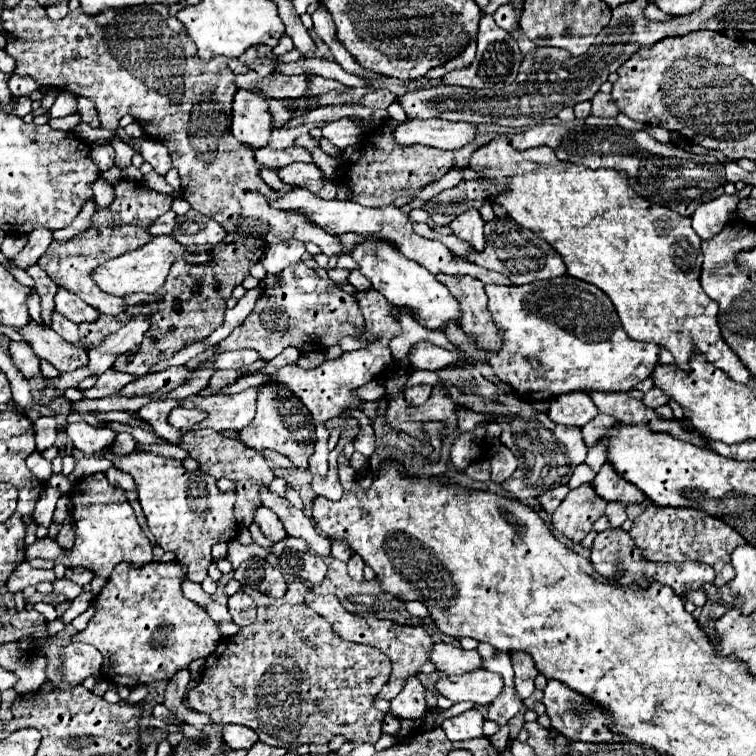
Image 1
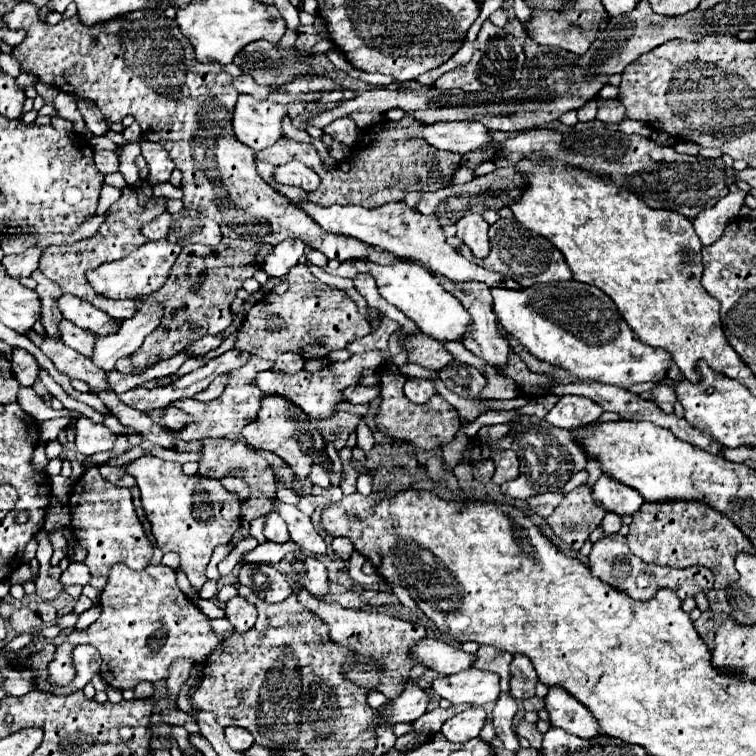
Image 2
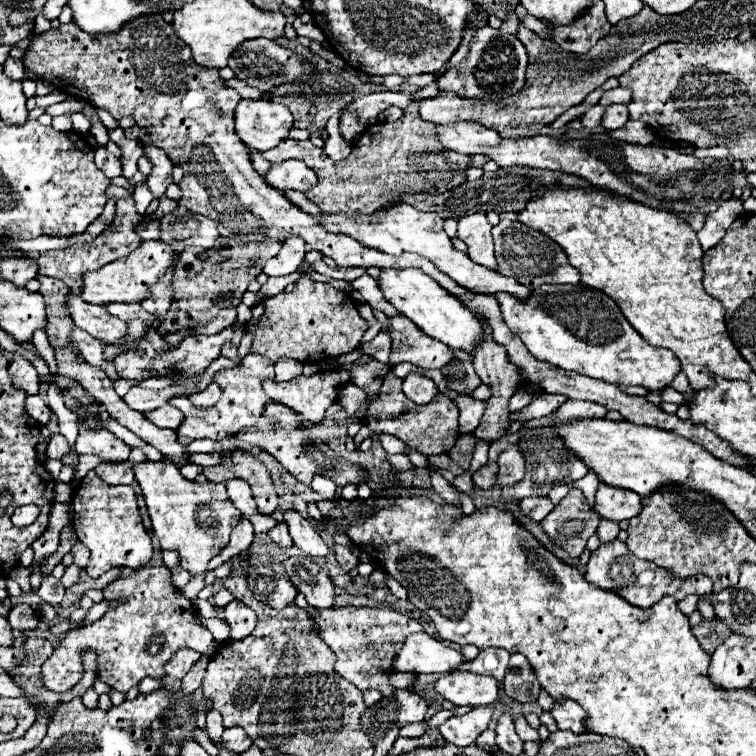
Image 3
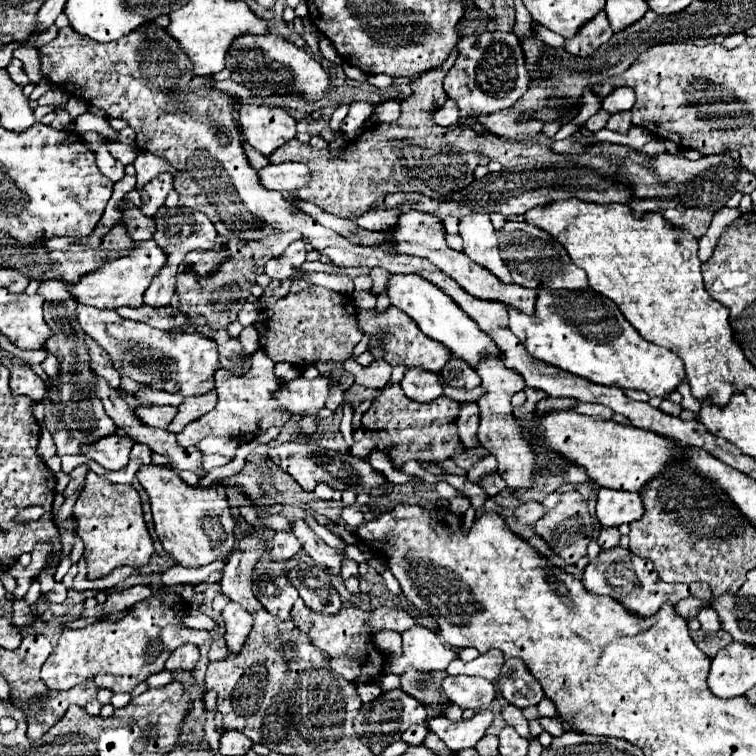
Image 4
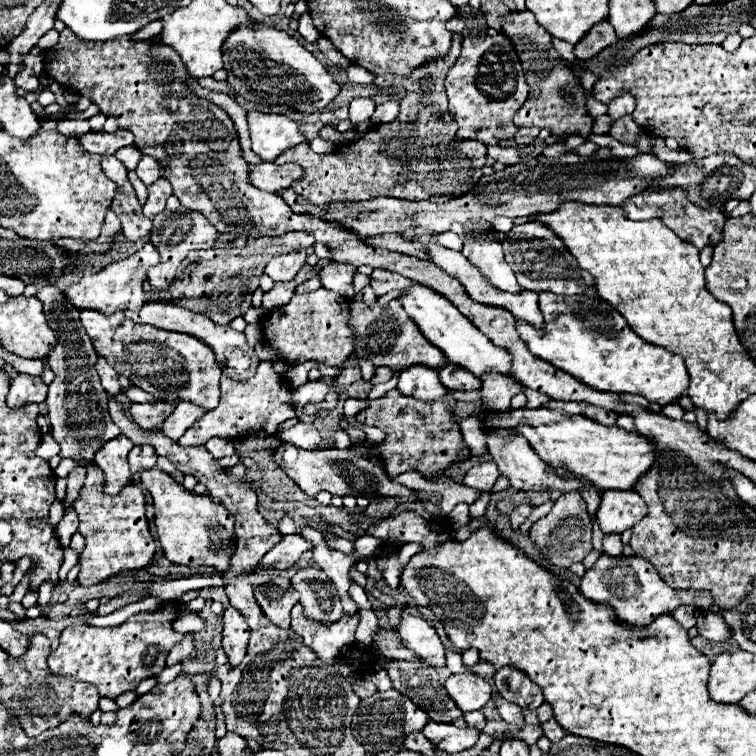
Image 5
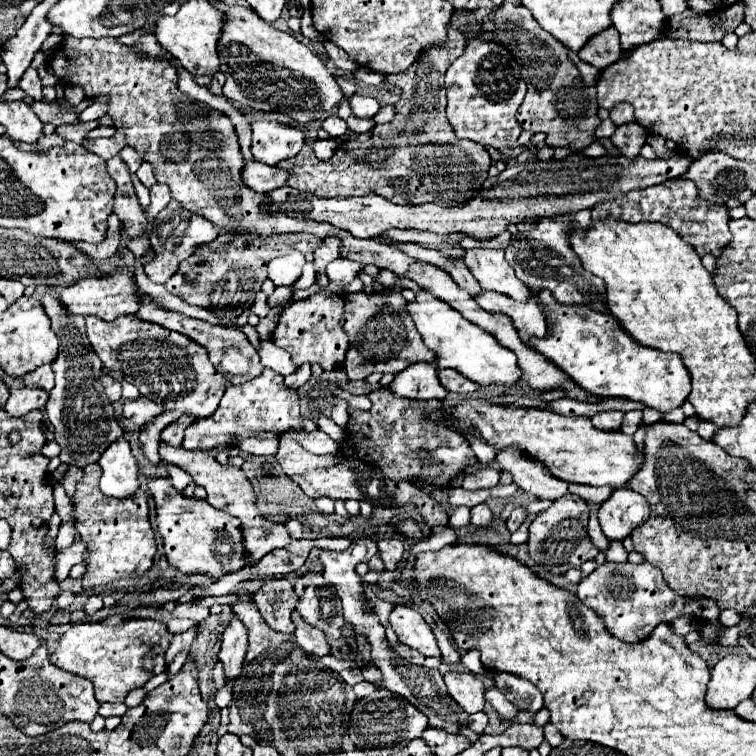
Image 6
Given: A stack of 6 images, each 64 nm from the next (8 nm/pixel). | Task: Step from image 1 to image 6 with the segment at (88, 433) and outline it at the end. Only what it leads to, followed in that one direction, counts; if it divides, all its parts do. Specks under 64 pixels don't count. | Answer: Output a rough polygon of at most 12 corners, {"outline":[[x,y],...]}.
{"outline":[[120,438],[98,460],[100,490],[132,498],[140,466]]}

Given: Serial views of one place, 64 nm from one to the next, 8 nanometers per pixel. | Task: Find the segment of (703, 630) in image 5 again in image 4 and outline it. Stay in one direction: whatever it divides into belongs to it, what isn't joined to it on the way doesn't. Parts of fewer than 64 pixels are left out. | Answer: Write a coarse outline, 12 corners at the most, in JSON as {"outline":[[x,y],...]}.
{"outline":[[710,606],[700,610],[698,622],[704,632],[722,630],[716,610]]}

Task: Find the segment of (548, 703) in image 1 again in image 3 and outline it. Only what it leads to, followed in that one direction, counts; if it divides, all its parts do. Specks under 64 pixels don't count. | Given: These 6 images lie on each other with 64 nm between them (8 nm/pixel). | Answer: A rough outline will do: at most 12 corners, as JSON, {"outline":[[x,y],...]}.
{"outline":[[572,700],[554,704],[552,716],[560,730],[584,730],[586,712]]}

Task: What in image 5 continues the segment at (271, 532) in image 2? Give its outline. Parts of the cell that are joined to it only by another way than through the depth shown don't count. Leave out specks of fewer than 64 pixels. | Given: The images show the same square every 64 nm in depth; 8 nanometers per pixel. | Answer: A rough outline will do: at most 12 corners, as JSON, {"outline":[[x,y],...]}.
{"outline":[[298,534],[284,536],[256,568],[286,570],[312,544]]}

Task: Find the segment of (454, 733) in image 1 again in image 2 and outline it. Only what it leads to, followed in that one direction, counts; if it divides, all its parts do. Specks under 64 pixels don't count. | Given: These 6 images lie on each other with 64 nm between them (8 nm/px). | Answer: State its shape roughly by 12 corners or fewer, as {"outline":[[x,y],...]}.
{"outline":[[472,706],[442,724],[450,742],[468,742],[486,724],[486,710]]}

